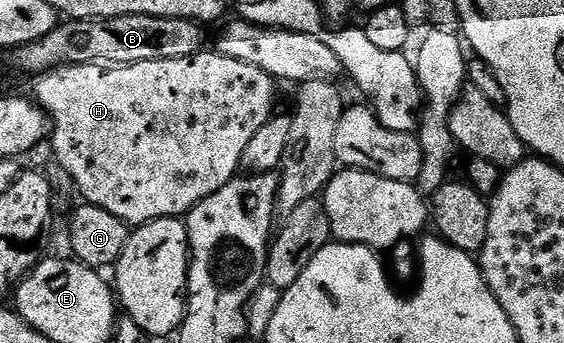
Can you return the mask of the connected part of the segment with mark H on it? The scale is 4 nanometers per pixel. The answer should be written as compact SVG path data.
M202 51L193 57L183 59L163 59L162 61L148 61L134 65L65 65L61 69L53 69L32 78L33 93L38 105L49 114L51 122L51 138L54 145L56 164L62 165L73 176L81 193L88 204L103 207L103 211L111 211L113 215L123 219L126 225L136 227L145 225L155 219L164 217L184 218L207 195L215 195L219 187L223 187L234 177L238 176L242 168L245 152L252 137L275 115L273 104L277 101L278 82L267 71L255 67L251 63L243 63L239 59L231 59L220 51Z

